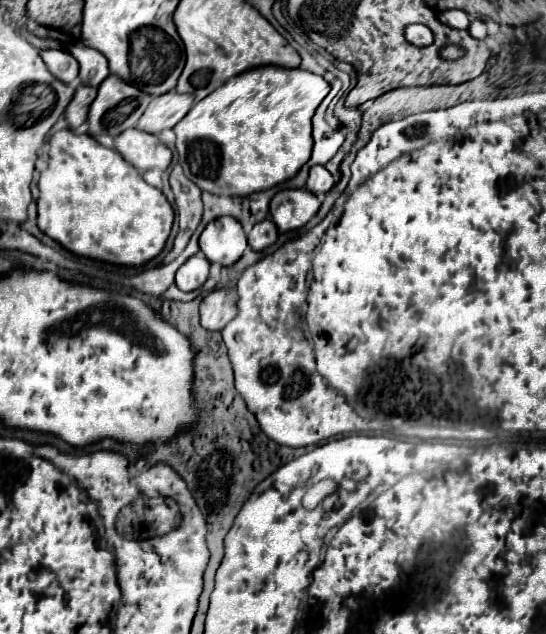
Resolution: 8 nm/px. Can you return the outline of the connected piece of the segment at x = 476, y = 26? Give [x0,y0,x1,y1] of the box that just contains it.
[468,18,486,40]

